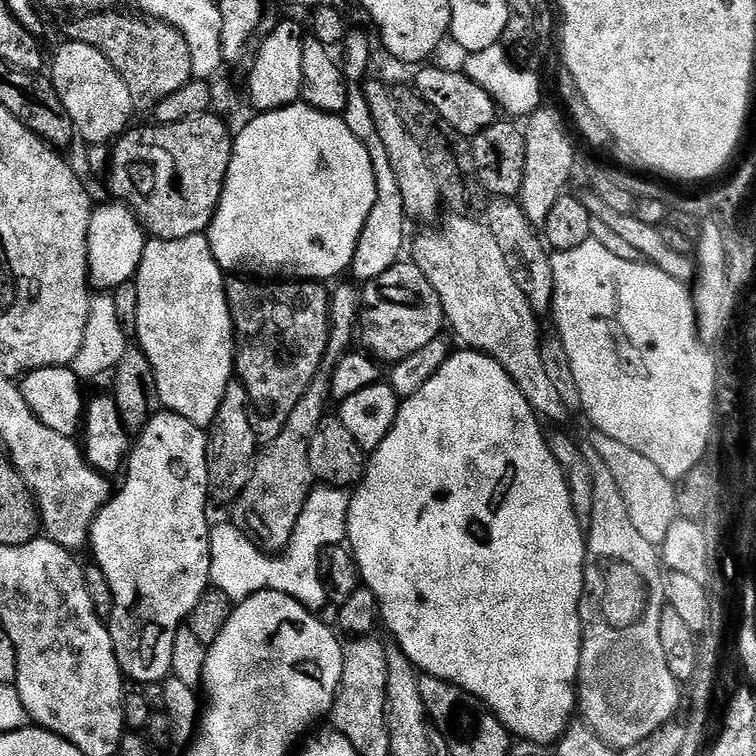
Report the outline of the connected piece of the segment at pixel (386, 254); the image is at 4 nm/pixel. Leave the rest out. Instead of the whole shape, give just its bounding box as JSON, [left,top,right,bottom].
[342,29,406,282]

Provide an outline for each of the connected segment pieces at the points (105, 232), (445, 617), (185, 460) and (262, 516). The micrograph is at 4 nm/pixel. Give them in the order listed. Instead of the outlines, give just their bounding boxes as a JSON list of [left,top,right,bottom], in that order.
[[88,202,146,294],[347,350,588,745],[88,410,210,684],[231,370,332,554]]

